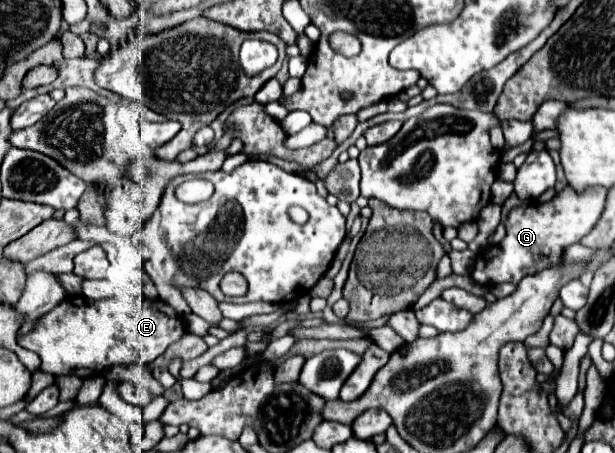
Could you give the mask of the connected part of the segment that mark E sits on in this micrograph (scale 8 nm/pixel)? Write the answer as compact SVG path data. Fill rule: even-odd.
M78 296L78 298L64 298L52 312L40 316L36 320L36 326L32 332L18 338L20 346L36 352L42 360L40 370L50 372L54 376L60 374L74 374L80 376L80 370L90 370L94 374L104 372L110 366L122 364L122 366L134 366L134 364L150 364L154 362L170 344L178 342L186 332L184 318L178 314L168 302L164 300L148 300L142 302L122 302L118 298L104 298L98 302L92 302L90 298Z

